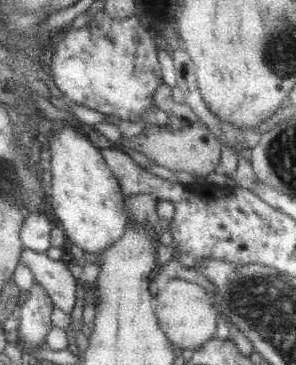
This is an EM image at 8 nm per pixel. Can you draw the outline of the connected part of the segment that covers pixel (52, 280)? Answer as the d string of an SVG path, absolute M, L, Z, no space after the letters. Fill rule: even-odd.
M24 248L20 252L19 263L32 272L35 281L51 299L53 307L61 309L65 314L72 311L76 301L76 282L65 263L61 260L52 260L45 253L36 253Z

